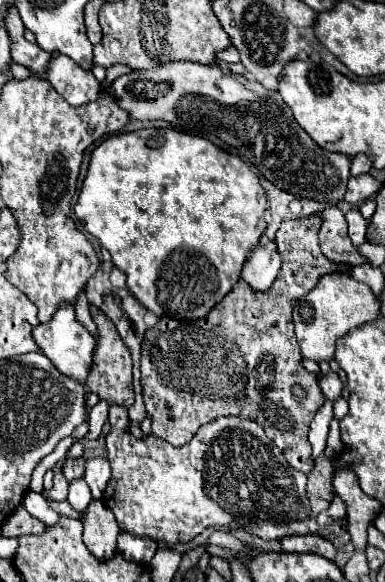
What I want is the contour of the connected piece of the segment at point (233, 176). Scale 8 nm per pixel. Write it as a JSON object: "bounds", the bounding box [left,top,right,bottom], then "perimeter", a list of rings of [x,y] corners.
{"bounds":[75,128,267,320],"perimeter":[[[145,128],[145,130],[135,130],[135,132],[123,132],[123,134],[115,134],[109,136],[107,140],[103,140],[93,152],[91,152],[91,164],[89,164],[89,172],[87,178],[81,186],[81,194],[79,200],[75,204],[75,216],[81,222],[81,226],[95,236],[103,248],[109,250],[113,264],[125,272],[127,276],[127,288],[129,292],[155,316],[171,316],[177,320],[197,320],[209,314],[209,310],[221,302],[221,298],[233,288],[233,284],[237,284],[239,280],[239,270],[247,258],[247,252],[259,242],[263,230],[265,230],[265,212],[267,204],[265,204],[265,190],[259,184],[257,174],[253,174],[249,170],[249,166],[241,160],[235,158],[231,154],[227,154],[225,150],[221,150],[219,146],[215,146],[213,142],[199,138],[199,136],[191,136],[191,134],[183,134],[177,130],[169,130],[169,128]]]}

